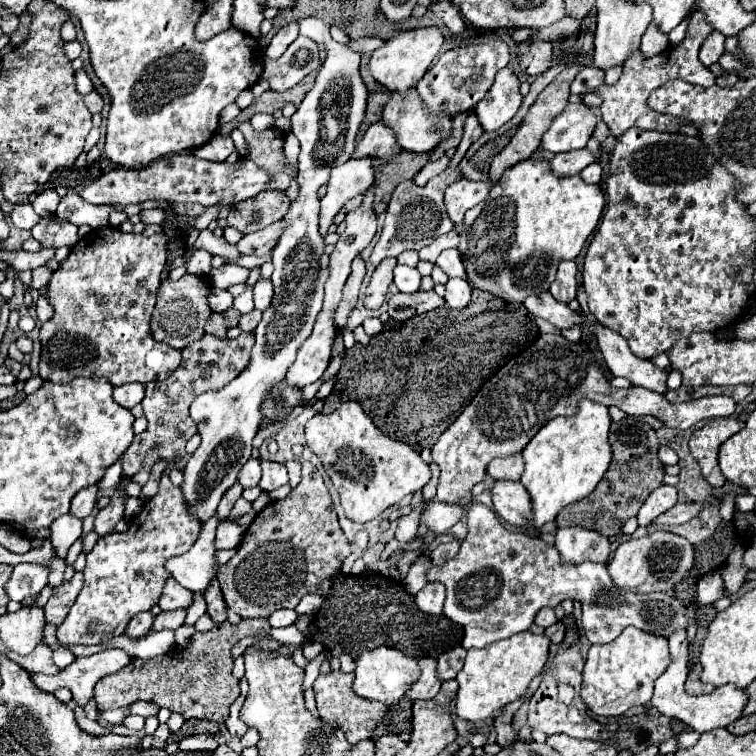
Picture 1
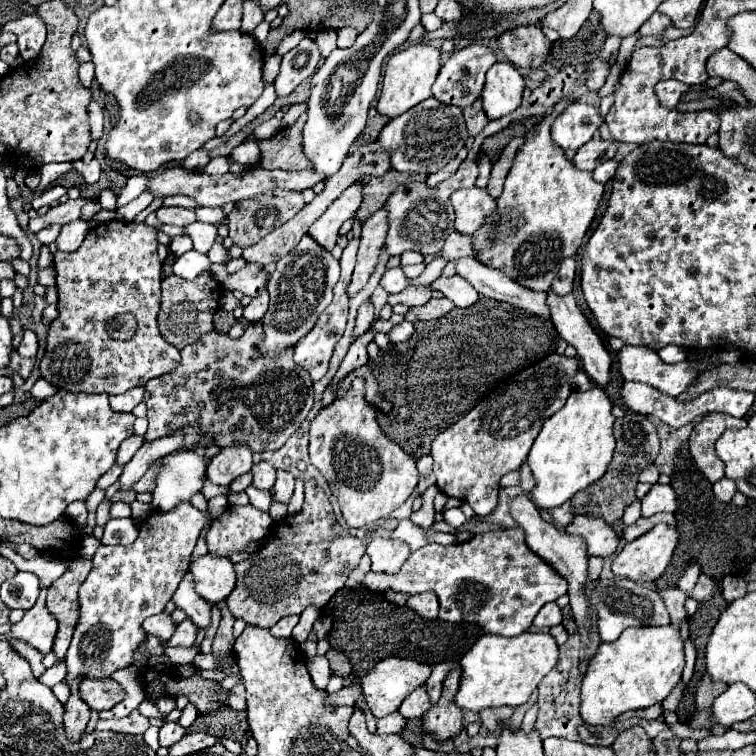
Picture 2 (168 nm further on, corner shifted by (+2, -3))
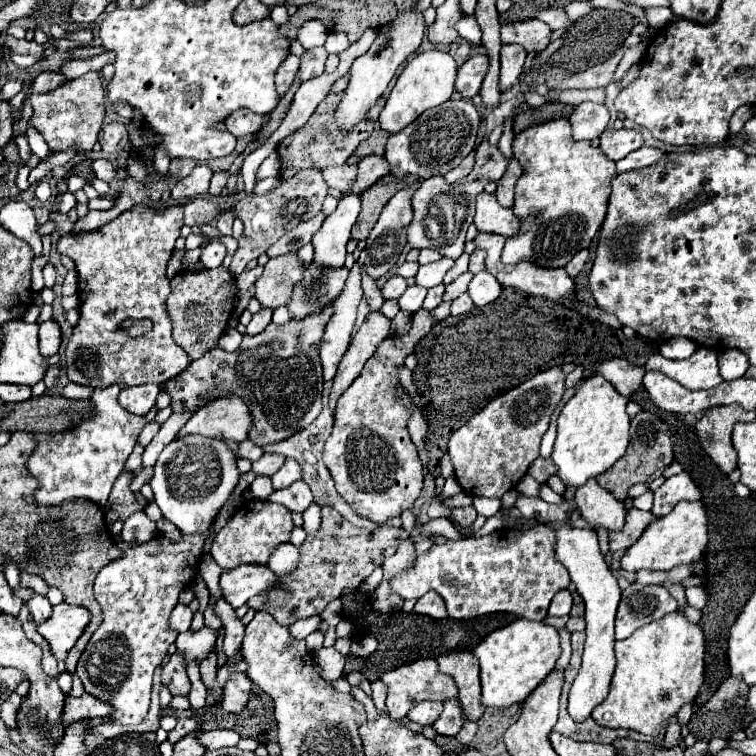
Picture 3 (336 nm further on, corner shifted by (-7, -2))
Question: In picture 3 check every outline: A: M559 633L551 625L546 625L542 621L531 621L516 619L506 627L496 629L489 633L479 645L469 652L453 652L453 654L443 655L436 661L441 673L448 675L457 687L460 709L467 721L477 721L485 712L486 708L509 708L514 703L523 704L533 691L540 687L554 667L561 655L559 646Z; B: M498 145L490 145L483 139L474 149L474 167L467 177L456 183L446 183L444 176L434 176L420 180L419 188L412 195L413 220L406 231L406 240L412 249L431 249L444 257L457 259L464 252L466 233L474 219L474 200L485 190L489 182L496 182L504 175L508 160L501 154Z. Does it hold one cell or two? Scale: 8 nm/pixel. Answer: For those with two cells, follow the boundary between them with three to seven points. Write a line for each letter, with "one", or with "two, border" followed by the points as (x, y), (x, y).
A: two, border (473, 652), (479, 665), (480, 701), (486, 707)
B: one

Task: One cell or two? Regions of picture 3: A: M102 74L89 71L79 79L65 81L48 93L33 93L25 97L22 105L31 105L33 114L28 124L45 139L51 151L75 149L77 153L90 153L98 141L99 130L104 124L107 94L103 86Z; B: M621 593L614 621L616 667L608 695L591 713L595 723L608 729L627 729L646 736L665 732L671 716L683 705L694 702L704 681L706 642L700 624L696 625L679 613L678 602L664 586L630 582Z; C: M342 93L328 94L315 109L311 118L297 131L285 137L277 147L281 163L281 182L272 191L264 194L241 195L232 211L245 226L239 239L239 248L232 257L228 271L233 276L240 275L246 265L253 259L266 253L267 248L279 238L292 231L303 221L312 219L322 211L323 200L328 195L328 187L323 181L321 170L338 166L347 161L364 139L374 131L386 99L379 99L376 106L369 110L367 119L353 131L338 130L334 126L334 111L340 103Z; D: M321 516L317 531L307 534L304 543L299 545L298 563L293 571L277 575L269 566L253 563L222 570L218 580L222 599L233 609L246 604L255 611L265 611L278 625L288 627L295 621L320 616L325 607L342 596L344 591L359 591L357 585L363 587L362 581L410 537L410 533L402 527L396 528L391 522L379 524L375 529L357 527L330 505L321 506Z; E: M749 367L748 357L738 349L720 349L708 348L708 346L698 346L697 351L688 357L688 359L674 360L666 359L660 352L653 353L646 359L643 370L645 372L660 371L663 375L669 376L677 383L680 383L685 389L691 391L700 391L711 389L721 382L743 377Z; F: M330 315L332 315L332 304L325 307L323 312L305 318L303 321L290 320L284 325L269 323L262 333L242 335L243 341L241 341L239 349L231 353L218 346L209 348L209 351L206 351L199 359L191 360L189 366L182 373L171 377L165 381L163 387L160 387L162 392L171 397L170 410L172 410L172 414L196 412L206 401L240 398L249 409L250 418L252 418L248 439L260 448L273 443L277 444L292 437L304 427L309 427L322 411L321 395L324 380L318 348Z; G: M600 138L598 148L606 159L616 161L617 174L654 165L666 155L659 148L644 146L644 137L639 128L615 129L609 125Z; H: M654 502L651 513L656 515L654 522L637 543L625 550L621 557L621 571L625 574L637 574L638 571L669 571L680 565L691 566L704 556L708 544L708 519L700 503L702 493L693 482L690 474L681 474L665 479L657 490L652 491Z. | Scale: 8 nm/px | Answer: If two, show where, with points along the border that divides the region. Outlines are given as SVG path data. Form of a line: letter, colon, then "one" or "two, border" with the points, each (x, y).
A: one
B: two, border (676, 611), (648, 622), (628, 636), (616, 640)
C: two, border (320, 170), (313, 167), (305, 168), (293, 176), (281, 179)
D: two, border (277, 575), (276, 582), (272, 586), (255, 594), (246, 604)
E: two, border (718, 351), (717, 365), (720, 377), (723, 380)
F: one
G: two, border (643, 146), (629, 152), (616, 162)
H: two, border (699, 501), (680, 501), (669, 512), (656, 518)

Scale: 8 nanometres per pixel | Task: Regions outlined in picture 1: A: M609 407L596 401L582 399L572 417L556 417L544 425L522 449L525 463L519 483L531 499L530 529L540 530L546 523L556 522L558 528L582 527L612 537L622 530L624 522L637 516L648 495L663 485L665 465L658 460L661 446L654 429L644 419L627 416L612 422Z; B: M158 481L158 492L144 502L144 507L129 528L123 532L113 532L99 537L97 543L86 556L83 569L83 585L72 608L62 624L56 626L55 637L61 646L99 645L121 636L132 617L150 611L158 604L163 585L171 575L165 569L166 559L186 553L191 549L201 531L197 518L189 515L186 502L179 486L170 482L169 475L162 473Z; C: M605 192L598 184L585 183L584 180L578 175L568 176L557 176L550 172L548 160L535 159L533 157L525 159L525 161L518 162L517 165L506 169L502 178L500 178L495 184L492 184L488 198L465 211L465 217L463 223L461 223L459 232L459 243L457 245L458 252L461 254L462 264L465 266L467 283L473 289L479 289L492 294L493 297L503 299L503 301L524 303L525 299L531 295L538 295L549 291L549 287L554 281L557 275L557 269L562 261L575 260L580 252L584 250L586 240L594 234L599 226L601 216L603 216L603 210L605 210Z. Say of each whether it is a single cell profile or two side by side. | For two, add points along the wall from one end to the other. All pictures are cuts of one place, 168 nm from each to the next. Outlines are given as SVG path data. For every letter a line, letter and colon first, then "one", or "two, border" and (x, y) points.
A: two, border (612, 422), (608, 430), (611, 458), (604, 475), (587, 496), (568, 504), (555, 520)
B: one
C: one

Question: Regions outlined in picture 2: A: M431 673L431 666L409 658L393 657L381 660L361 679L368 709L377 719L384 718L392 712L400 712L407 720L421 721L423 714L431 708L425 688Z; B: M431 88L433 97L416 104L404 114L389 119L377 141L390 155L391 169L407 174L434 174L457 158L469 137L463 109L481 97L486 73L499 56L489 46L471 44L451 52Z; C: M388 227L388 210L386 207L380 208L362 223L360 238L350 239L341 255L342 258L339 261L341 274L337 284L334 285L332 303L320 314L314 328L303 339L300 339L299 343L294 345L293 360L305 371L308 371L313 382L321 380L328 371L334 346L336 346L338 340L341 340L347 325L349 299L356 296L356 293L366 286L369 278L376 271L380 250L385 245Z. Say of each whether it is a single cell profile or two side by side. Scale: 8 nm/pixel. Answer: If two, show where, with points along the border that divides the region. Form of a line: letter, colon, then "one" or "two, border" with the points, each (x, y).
A: two, border (424, 686), (416, 687), (401, 702), (397, 711)
B: two, border (432, 97), (447, 103), (462, 109)
C: two, border (359, 238), (354, 267), (346, 290), (349, 298)

